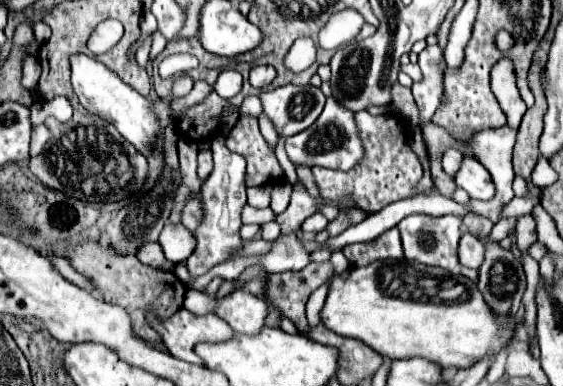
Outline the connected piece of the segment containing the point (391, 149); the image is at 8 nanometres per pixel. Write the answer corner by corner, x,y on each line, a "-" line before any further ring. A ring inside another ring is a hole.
359,111
355,115
361,143
365,143
363,159
351,171
329,171
323,167
313,167
313,177
319,187
319,195
325,199
339,199
351,195
359,209
367,213
377,213
385,205
411,197
415,183
421,179
423,168
405,141
405,123
391,115
373,117
369,111

